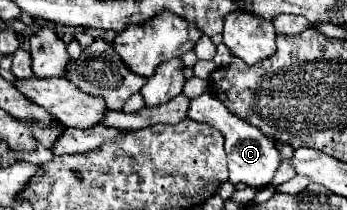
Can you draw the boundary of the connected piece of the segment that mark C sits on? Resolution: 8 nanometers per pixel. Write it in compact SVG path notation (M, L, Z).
M207 92L197 96L197 98L191 98L187 118L195 120L195 122L209 124L209 126L223 132L223 136L225 136L225 152L227 152L227 158L229 158L227 160L229 162L229 178L231 178L233 184L243 182L245 186L251 186L251 188L257 188L257 190L271 184L273 174L281 164L281 154L277 152L275 144L267 136L263 136L263 132L259 132L255 126L243 122L241 118L233 116L225 108L225 104L221 100L217 100L215 96L211 96Z

